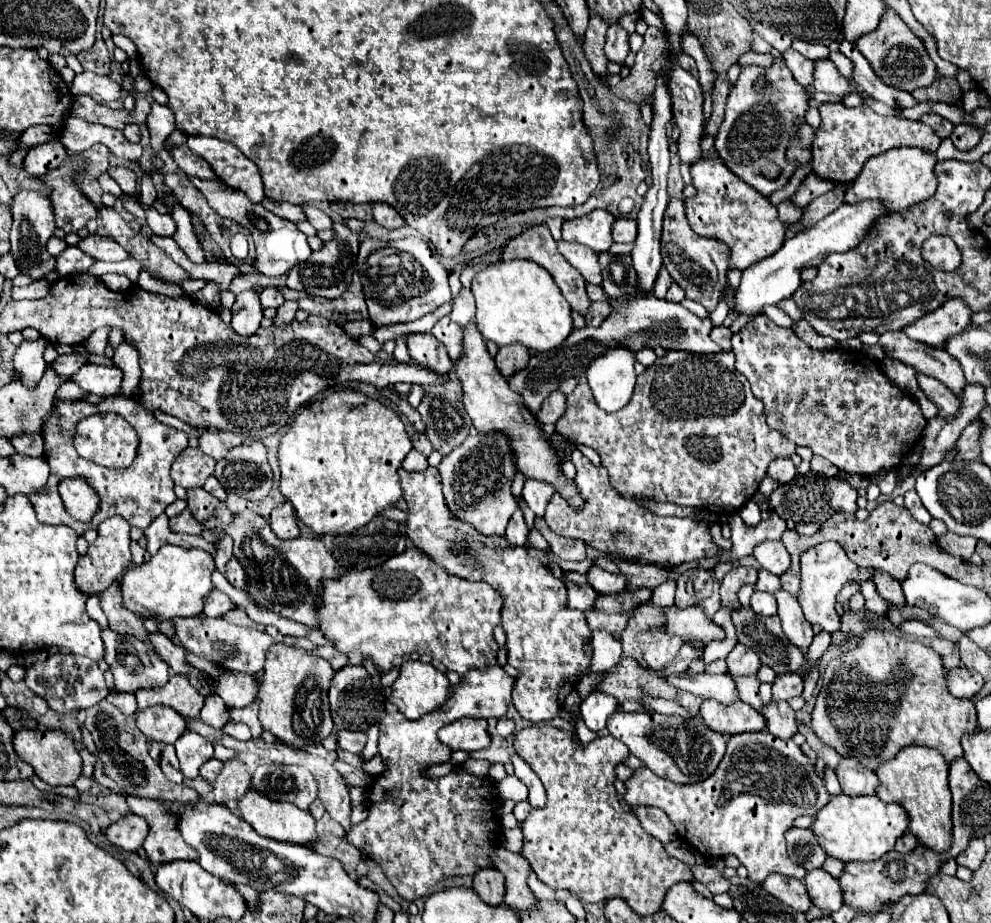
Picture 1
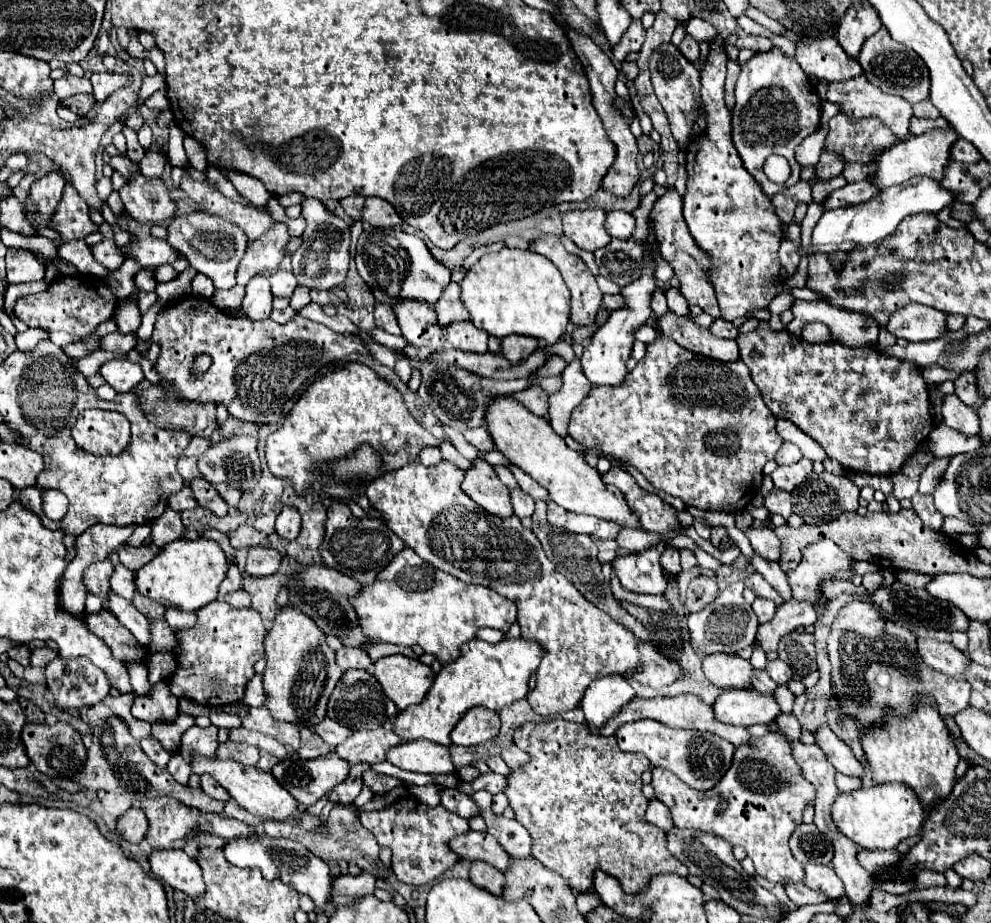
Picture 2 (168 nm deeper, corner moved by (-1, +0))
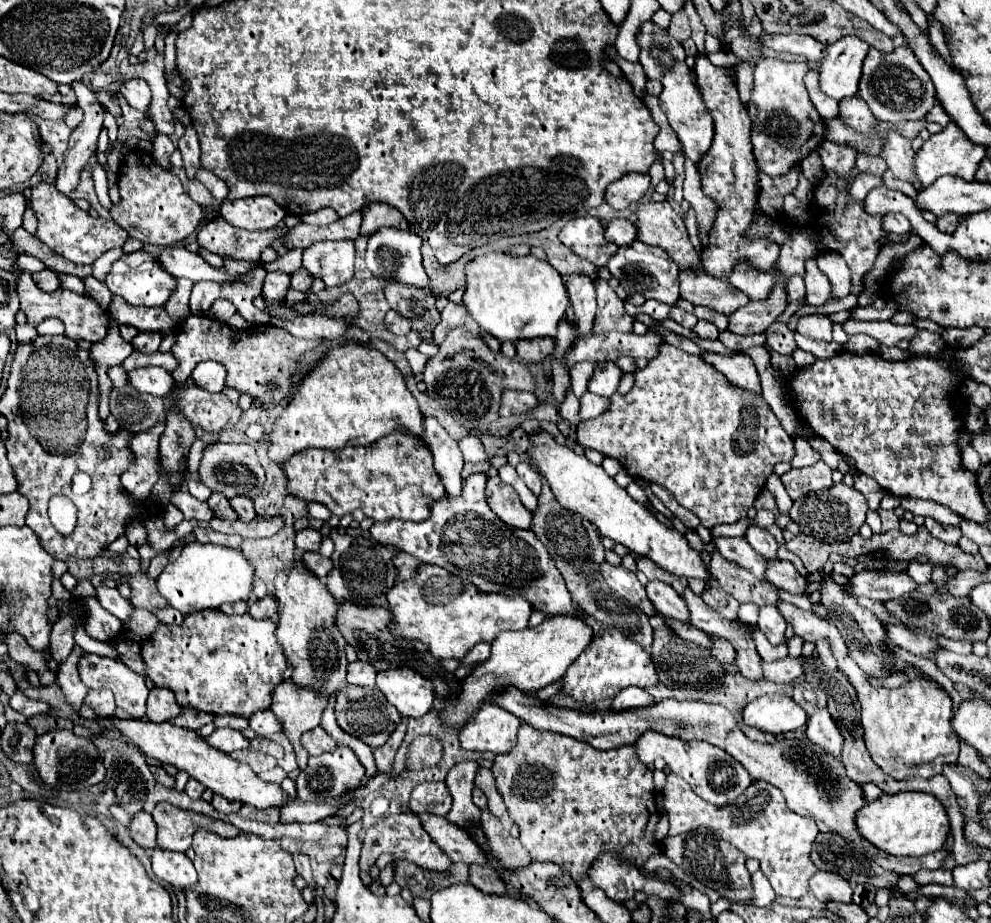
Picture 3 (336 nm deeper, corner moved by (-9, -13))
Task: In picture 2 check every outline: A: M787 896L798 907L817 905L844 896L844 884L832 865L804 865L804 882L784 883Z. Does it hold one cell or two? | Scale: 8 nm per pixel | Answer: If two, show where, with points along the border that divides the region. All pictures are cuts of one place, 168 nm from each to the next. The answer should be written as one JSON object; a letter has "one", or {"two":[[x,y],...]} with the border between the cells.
{"A":{"two":[[804,882],[811,889],[818,889],[824,892],[829,899]]}}

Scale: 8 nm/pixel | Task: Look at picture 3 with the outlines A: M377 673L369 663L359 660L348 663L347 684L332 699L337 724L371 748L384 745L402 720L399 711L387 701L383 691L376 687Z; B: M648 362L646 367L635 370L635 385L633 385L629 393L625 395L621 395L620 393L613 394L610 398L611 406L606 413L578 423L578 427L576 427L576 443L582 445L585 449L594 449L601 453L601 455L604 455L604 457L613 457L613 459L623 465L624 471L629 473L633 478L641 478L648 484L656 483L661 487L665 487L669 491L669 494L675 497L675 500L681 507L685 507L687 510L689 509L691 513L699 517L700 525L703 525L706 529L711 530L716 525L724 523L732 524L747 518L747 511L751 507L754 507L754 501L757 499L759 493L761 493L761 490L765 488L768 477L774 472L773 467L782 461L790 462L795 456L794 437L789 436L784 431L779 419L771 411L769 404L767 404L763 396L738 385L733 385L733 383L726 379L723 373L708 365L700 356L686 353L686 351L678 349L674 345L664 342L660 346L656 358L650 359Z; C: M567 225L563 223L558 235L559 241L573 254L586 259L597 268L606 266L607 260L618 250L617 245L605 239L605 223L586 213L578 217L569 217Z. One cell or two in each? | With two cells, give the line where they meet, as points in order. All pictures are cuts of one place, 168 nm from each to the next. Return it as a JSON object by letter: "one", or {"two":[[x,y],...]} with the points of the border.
{"A":{"two":[[347,684],[361,685],[375,687]]},"B":"one","C":"one"}

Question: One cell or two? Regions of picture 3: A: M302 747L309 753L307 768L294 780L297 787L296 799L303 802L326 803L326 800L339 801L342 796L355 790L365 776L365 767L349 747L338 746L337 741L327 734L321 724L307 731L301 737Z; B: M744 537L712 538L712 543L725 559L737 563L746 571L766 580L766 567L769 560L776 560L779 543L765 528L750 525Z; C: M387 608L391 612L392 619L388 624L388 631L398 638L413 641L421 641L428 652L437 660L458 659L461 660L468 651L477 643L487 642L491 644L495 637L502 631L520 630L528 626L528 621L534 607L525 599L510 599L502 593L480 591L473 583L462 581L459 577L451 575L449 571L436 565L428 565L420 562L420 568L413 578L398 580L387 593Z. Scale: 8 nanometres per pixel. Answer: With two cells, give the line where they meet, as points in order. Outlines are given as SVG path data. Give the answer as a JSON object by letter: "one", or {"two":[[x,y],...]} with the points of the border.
{"A":{"two":[[338,746],[328,752],[310,756]]},"B":{"two":[[745,537],[748,543],[767,562]]},"C":"one"}

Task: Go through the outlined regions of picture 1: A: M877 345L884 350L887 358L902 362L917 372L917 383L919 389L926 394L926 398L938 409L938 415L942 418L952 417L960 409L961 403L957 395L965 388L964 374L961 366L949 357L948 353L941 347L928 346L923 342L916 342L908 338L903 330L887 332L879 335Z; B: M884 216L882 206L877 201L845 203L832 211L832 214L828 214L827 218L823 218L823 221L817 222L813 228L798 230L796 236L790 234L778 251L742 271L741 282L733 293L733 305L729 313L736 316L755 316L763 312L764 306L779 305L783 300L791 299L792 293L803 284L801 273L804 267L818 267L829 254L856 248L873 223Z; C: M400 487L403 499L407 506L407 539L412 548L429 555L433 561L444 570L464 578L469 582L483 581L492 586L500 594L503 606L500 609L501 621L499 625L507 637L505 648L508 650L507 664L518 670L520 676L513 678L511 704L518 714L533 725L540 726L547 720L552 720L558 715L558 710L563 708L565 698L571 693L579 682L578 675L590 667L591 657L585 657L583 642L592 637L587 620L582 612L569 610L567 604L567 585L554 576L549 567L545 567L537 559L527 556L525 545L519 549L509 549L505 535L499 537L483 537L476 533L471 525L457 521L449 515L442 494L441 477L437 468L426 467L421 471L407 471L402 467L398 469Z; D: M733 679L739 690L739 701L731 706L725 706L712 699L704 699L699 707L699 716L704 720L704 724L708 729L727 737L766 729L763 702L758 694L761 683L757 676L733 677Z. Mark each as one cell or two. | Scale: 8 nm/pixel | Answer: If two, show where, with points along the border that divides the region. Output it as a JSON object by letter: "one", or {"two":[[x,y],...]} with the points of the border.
{"A":{"two":[[917,373],[921,372],[935,377],[956,395]]},"B":"one","C":"one","D":{"two":[[739,700],[743,700],[762,713]]}}

